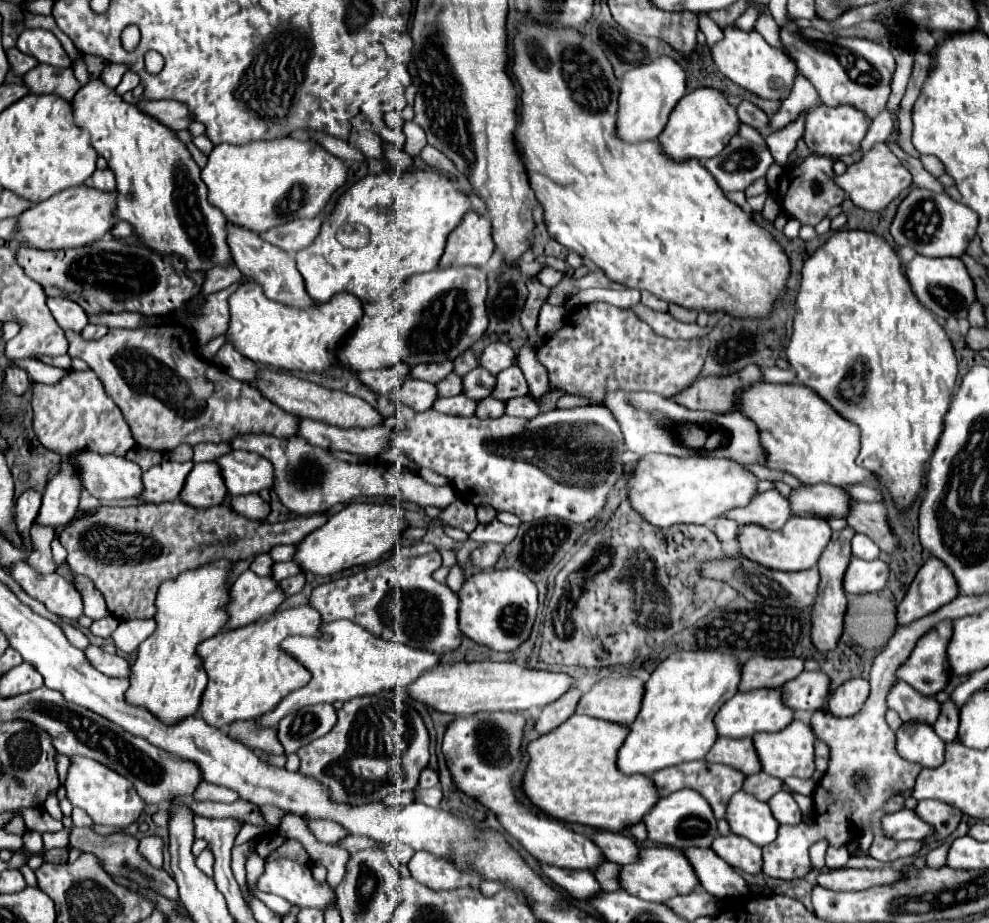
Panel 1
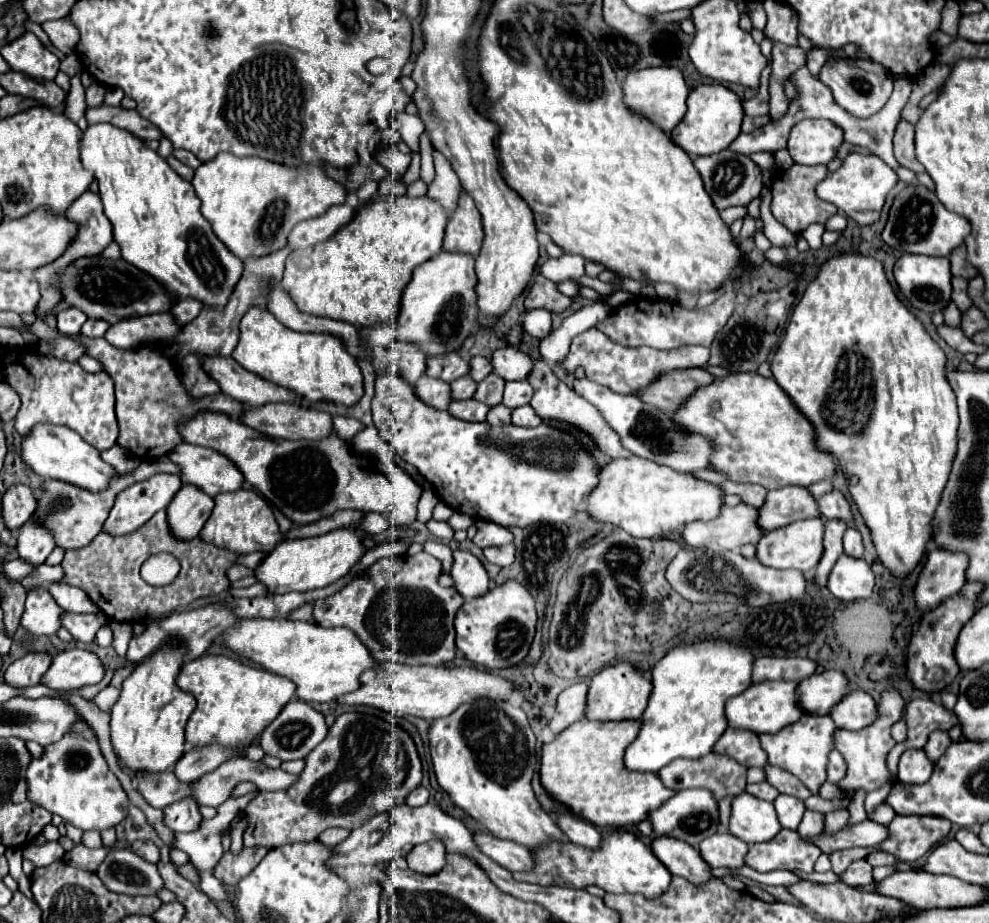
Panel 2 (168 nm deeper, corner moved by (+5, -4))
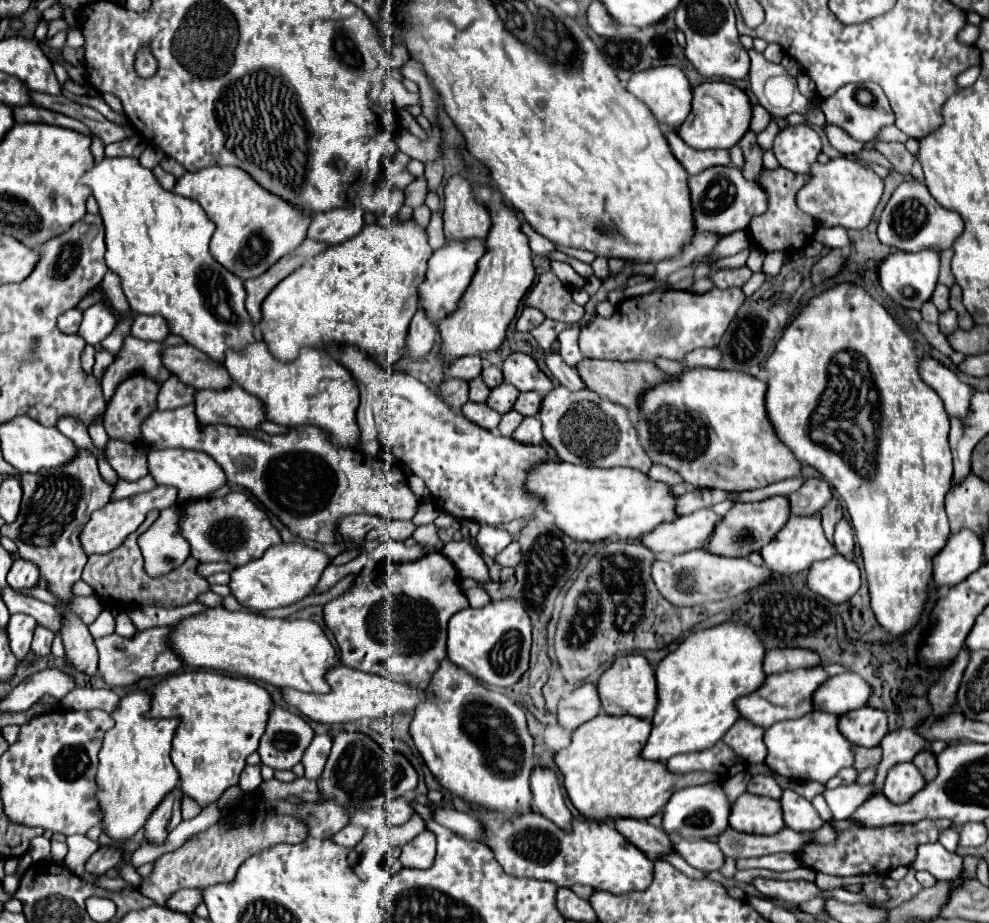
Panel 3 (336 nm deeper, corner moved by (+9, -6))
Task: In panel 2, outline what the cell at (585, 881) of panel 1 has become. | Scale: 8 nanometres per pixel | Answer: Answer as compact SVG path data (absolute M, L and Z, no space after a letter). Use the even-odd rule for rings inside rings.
M485 830L475 834L475 844L483 854L487 854L509 872L527 872L535 866L535 858L525 846L509 840L499 840Z

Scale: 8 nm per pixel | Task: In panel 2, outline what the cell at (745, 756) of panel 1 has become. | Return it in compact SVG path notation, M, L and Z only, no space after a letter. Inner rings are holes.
M727 728L723 736L715 742L713 752L729 756L739 764L743 764L745 768L753 768L753 766L765 768L767 764L767 754L759 746L759 736L749 730Z

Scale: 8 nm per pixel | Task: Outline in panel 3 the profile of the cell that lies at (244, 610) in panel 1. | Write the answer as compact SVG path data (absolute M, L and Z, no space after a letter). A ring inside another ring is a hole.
M169 626L151 628L137 632L133 638L121 638L117 634L109 634L95 640L99 650L99 674L105 684L109 686L133 686L141 678L155 678L155 676L169 676L177 672L183 664L171 648L167 648Z

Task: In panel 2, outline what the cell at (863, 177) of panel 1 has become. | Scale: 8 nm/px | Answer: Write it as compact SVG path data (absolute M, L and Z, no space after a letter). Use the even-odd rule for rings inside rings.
M849 154L841 168L833 174L829 174L817 188L817 196L835 204L839 210L843 210L847 216L851 216L857 224L865 226L865 224L873 224L879 220L881 208L885 204L885 198L889 194L889 190L893 190L893 186L899 182L897 174L893 168L889 168L881 158L877 158L875 154Z

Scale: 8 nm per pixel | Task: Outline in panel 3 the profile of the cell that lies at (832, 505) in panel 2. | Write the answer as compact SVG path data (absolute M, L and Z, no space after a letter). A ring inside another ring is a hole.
M803 478L803 484L797 492L791 492L789 506L795 516L815 516L831 498L831 486L823 478Z

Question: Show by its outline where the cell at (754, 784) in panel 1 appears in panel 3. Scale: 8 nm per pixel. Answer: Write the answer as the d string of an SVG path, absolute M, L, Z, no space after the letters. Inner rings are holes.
M757 774L751 778L749 786L747 786L747 792L751 794L759 794L759 796L769 796L769 798L777 798L783 794L781 786L775 782L775 778L771 776L765 776L765 774Z

